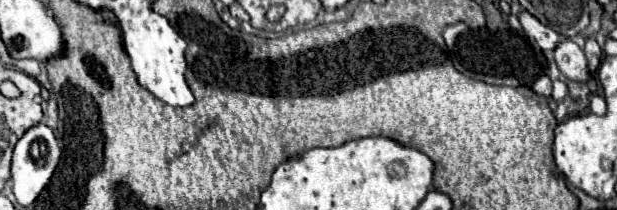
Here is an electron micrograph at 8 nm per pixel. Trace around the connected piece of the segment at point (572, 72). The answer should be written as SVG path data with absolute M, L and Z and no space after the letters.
M563 40L557 48L555 48L555 62L559 66L559 70L575 82L589 82L593 78L593 74L587 68L587 58L583 54L583 50L573 42L573 40Z

